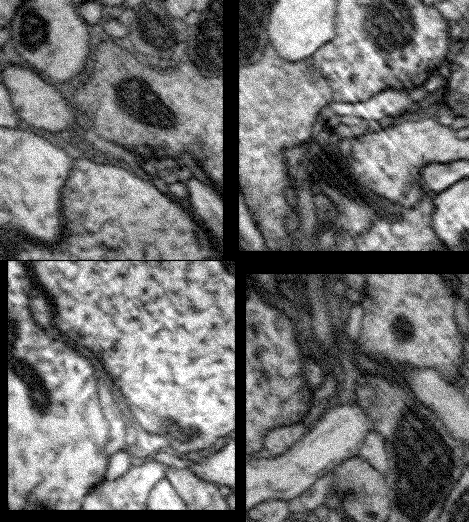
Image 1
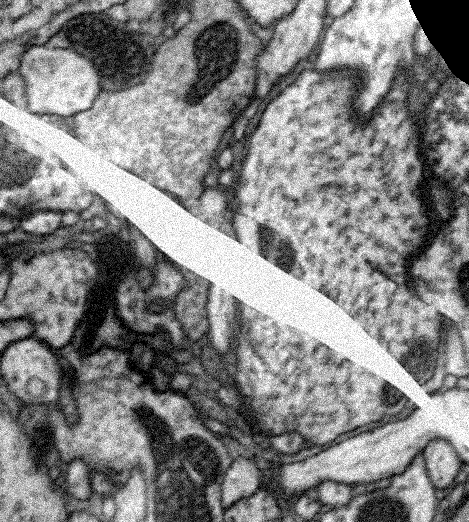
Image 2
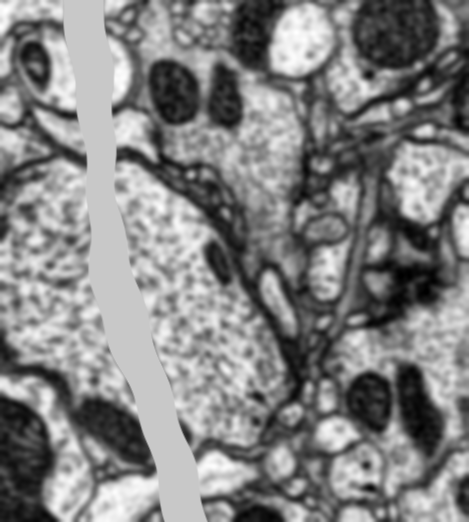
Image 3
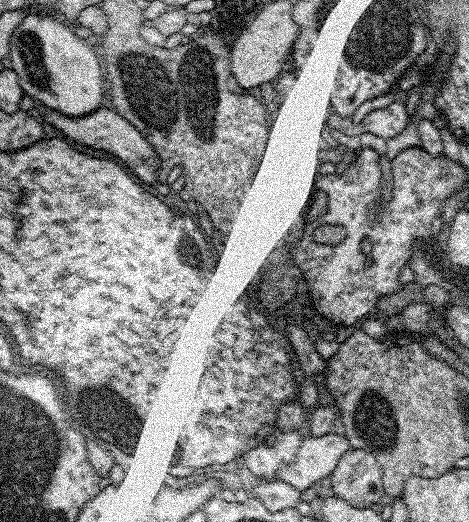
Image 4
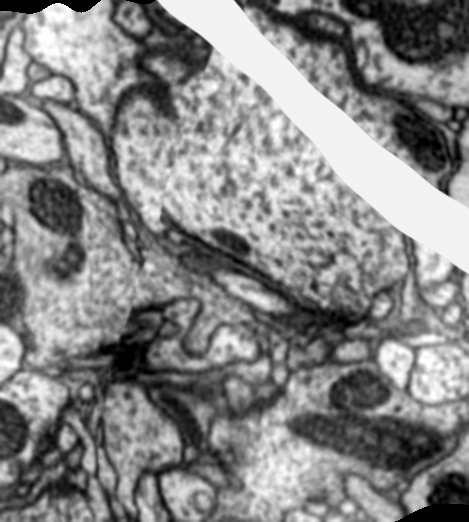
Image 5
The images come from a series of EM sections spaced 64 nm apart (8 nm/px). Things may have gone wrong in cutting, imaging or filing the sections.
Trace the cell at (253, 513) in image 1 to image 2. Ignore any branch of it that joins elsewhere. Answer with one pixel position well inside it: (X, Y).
(331, 493)

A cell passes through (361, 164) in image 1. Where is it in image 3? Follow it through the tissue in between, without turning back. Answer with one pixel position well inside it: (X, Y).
(423, 177)

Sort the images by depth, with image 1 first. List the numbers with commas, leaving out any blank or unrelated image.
1, 2, 5, 3, 4

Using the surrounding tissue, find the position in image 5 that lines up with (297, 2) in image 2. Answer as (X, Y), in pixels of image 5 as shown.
(47, 119)

